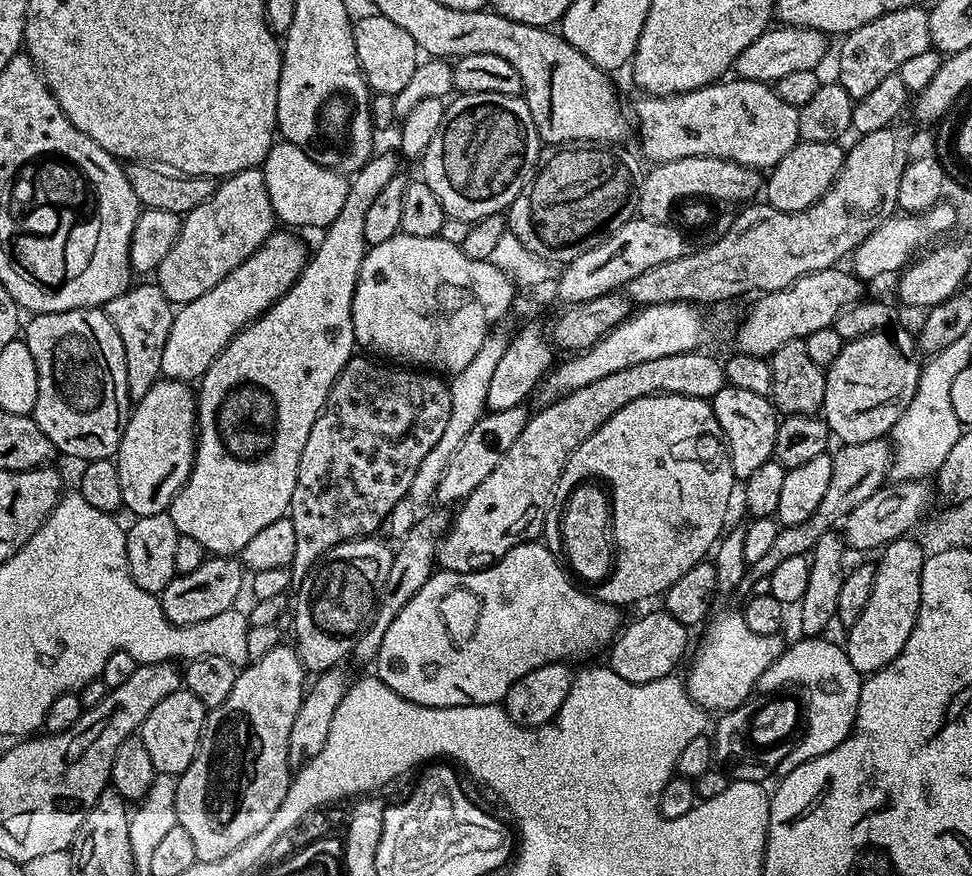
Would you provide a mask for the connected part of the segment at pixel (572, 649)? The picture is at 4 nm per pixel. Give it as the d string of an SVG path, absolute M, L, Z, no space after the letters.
M540 543L516 544L495 564L477 572L435 571L402 606L386 630L382 646L376 652L375 679L387 682L394 694L421 708L500 704L514 682L523 676L547 664L565 661L566 656L598 643L603 636L611 637L617 609L587 591L579 592L558 556L556 561L555 554Z

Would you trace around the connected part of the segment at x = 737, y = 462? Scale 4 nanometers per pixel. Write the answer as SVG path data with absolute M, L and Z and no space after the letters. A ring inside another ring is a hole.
M731 386L724 387L717 396L712 397L710 403L718 418L720 435L724 437L730 466L737 481L743 482L750 474L754 474L754 470L758 470L758 466L773 459L778 423L776 406L769 397Z

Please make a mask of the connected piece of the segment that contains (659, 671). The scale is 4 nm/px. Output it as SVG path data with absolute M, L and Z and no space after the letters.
M657 610L638 617L620 637L618 636L611 641L613 642L612 661L610 661L612 672L618 674L618 678L626 678L626 682L645 684L673 675L676 663L683 658L684 651L688 648L690 632L670 613Z

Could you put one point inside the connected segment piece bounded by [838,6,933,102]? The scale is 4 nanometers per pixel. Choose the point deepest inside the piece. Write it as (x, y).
(877, 50)

